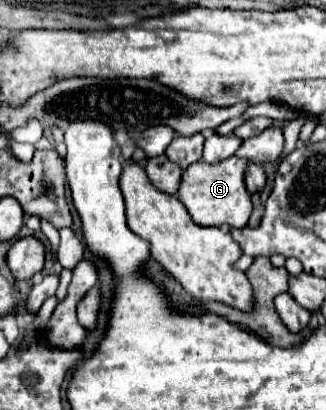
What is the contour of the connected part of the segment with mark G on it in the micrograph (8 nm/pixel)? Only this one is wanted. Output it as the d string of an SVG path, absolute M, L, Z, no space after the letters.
M238 156L226 158L218 164L208 164L204 160L194 162L182 174L178 198L186 206L188 214L198 226L230 226L244 228L252 214L252 200L244 186L244 170L248 160Z

